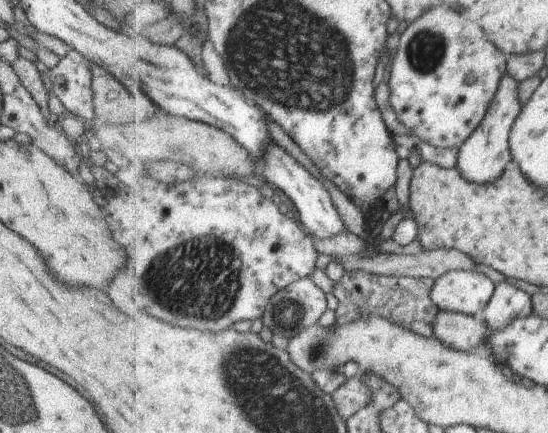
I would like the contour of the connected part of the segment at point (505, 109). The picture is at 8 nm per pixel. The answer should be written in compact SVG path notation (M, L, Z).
M507 74L503 79L499 93L491 101L487 117L467 141L459 148L457 169L471 183L495 183L506 172L507 165L514 160L511 155L510 136L514 124L522 113L522 101L519 101L519 85L514 77Z

